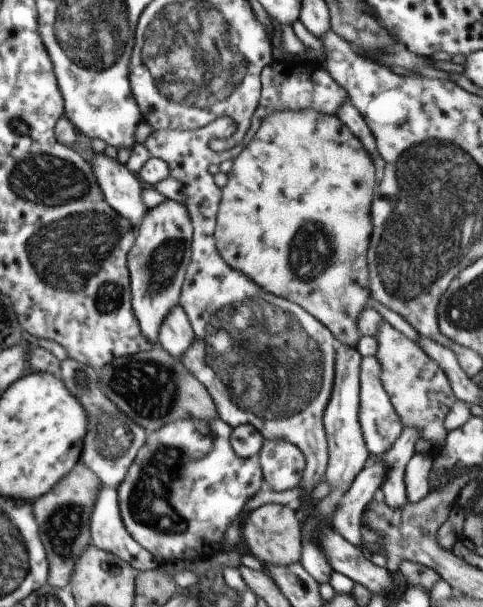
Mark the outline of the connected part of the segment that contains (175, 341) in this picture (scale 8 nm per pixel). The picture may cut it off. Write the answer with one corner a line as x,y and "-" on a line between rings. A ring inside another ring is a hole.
178,305
164,319
158,344
176,360
182,359
195,341
195,334
182,307

